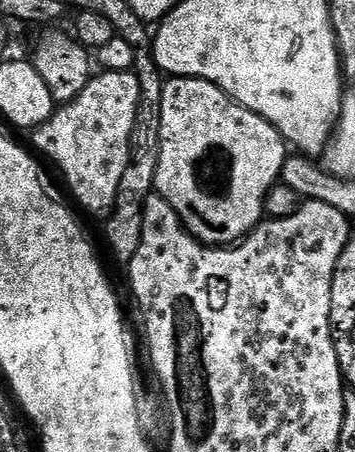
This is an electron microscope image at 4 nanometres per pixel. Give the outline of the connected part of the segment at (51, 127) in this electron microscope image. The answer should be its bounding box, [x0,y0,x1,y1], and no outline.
[32,70,140,217]

